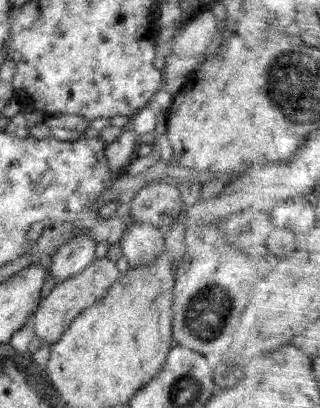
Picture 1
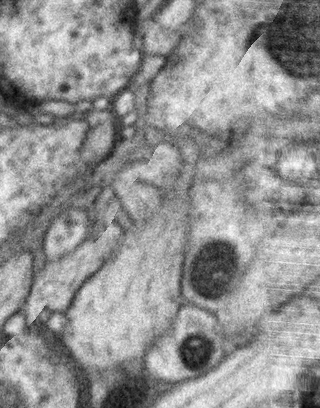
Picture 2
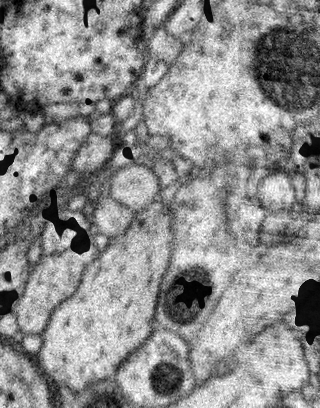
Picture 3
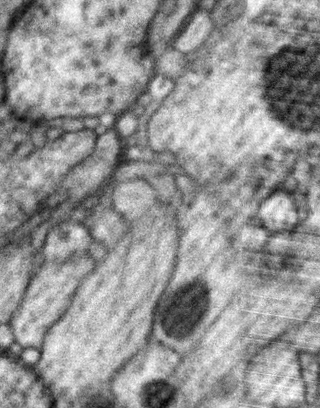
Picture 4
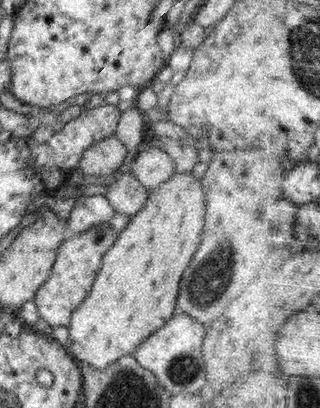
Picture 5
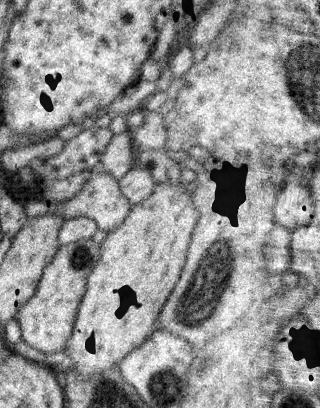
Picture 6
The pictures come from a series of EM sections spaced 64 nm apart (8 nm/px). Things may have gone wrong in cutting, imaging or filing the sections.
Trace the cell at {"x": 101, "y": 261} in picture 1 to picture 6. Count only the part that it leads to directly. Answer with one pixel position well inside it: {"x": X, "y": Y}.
{"x": 47, "y": 320}

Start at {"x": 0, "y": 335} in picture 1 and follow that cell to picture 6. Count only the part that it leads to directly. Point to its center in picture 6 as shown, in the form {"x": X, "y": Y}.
{"x": 17, "y": 280}

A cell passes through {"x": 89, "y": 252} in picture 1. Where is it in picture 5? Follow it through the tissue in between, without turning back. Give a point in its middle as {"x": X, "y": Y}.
{"x": 89, "y": 211}

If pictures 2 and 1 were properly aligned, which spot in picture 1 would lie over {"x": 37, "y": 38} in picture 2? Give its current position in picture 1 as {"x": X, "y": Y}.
{"x": 59, "y": 52}

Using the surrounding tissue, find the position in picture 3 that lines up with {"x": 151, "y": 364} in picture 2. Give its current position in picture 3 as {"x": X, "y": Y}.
{"x": 124, "y": 389}

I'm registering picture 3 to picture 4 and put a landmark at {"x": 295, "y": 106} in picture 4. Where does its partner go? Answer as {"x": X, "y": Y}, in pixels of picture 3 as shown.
{"x": 289, "y": 85}

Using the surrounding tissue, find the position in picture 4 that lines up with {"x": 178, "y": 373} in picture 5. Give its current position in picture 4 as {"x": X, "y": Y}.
{"x": 149, "y": 398}

